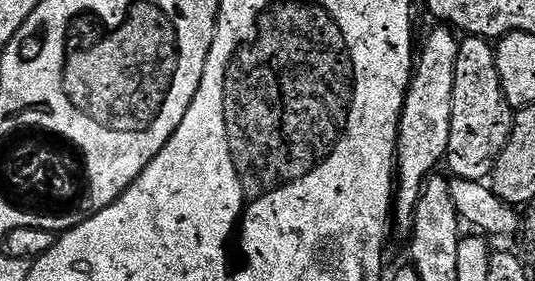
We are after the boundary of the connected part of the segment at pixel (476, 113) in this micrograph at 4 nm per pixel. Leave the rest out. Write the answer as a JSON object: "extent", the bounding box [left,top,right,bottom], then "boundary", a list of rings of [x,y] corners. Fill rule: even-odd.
{"extent":[445,36,515,182],"boundary":[[[464,36],[457,51],[457,75],[453,75],[453,115],[445,158],[456,178],[486,182],[511,134],[515,113],[505,99],[497,71],[495,45],[488,38]]]}

